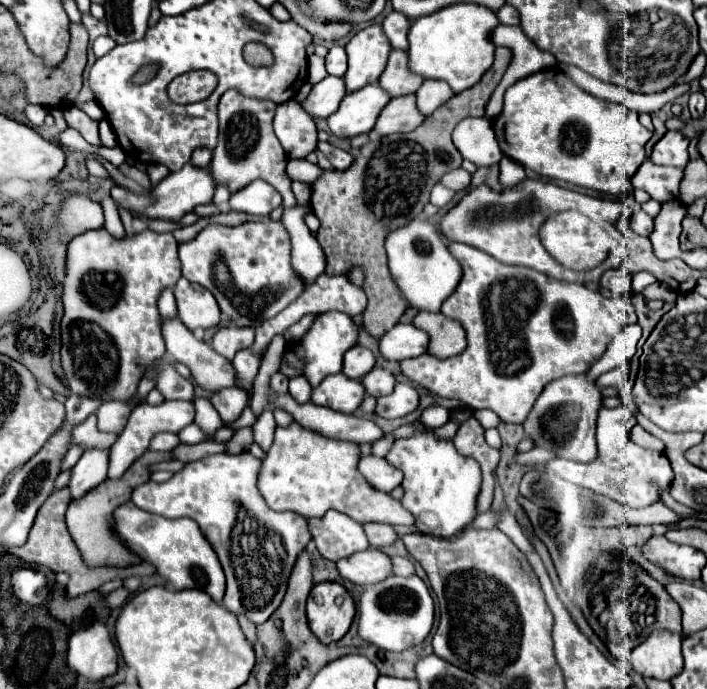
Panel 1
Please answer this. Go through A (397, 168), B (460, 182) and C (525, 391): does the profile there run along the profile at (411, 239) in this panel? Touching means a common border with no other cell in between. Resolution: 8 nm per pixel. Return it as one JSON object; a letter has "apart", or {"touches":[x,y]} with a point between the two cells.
{"A":{"touches":[387,258]},"B":"apart","C":{"touches":[462,274]}}

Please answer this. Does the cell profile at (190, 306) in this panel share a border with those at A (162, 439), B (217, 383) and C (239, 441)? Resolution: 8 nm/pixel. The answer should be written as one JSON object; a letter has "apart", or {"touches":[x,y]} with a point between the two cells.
{"A":"apart","B":{"touches":[184,323]},"C":"apart"}

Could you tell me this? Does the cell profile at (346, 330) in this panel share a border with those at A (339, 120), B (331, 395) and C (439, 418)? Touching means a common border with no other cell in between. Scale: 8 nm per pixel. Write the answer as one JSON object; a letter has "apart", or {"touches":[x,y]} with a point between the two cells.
{"A":"apart","B":{"touches":[327,376]},"C":"apart"}

